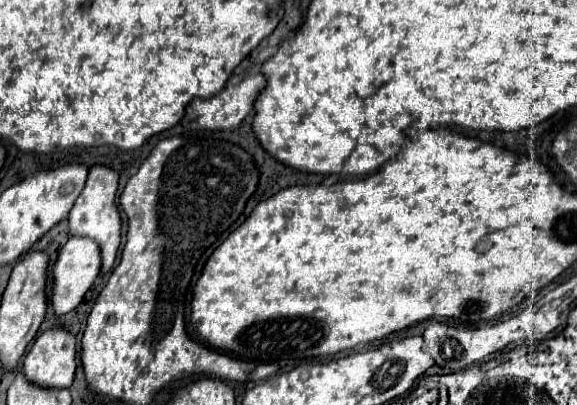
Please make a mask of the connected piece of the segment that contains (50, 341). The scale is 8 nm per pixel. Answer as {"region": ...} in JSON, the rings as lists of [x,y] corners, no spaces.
{"region":[[[51,328],[33,342],[23,362],[23,376],[39,388],[69,388],[75,376],[75,356],[75,336],[63,328]]]}

